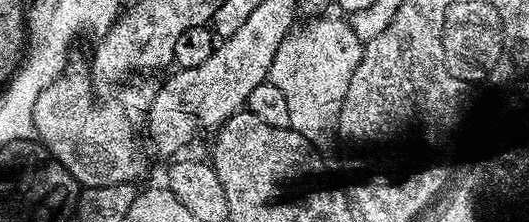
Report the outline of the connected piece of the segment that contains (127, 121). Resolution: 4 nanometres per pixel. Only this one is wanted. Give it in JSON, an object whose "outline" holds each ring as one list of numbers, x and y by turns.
{"outline":[[70,67,59,72,54,82,38,96,32,114,37,140,53,160,59,161,74,176,79,186,95,189,105,185,129,185,137,182,137,177,145,171,146,157,138,136,143,136,146,128,156,85,150,81,130,84,123,84,115,97,97,105,90,73,85,68]]}

